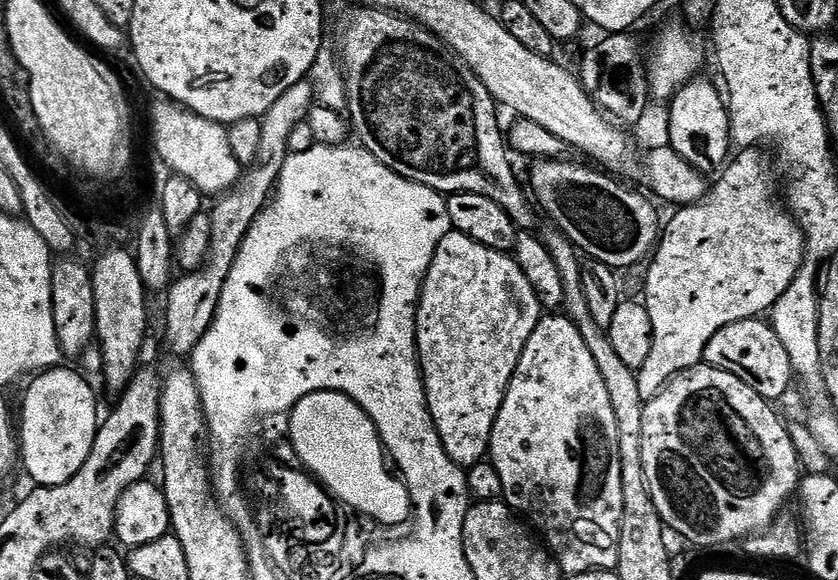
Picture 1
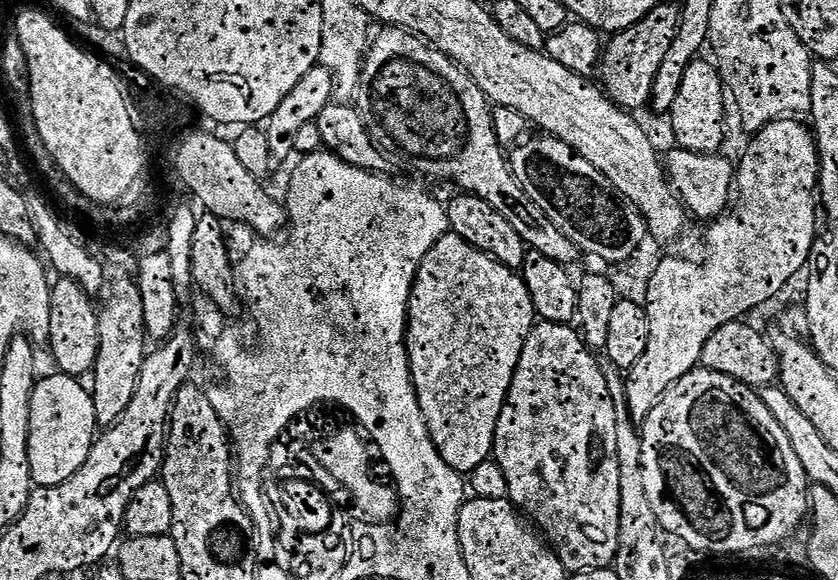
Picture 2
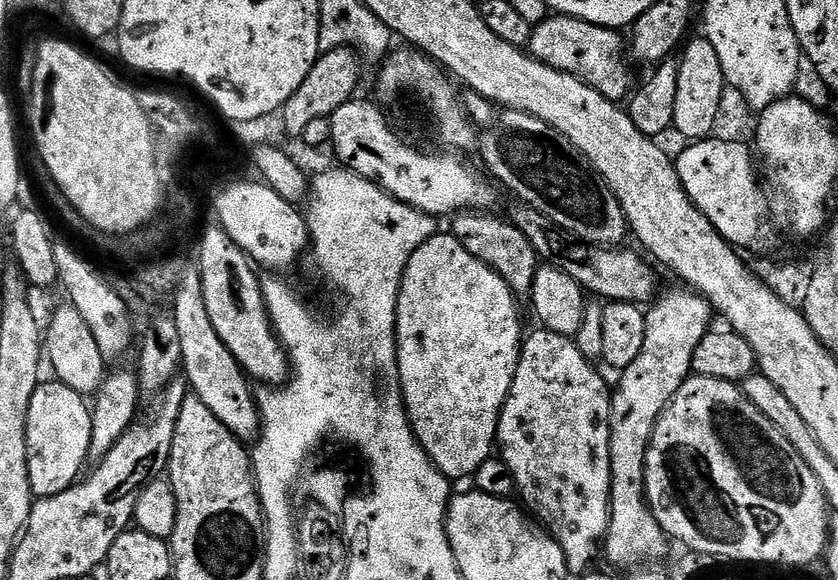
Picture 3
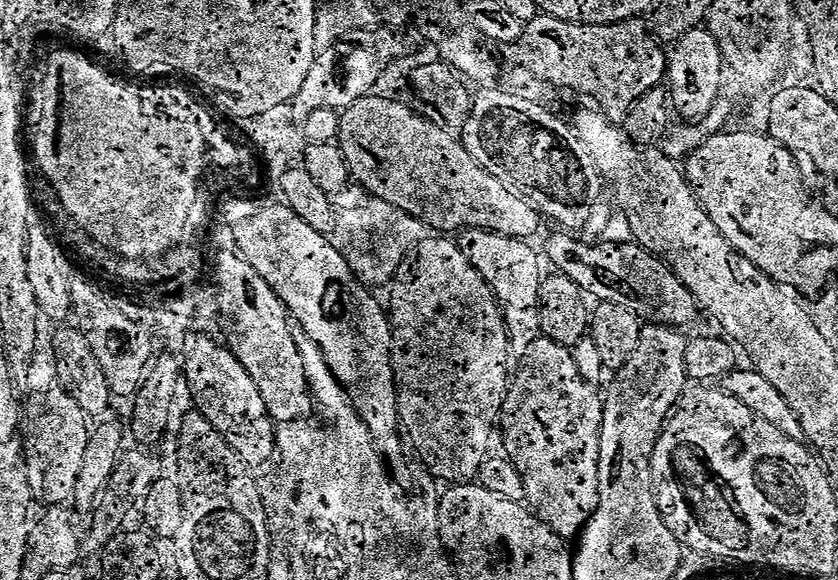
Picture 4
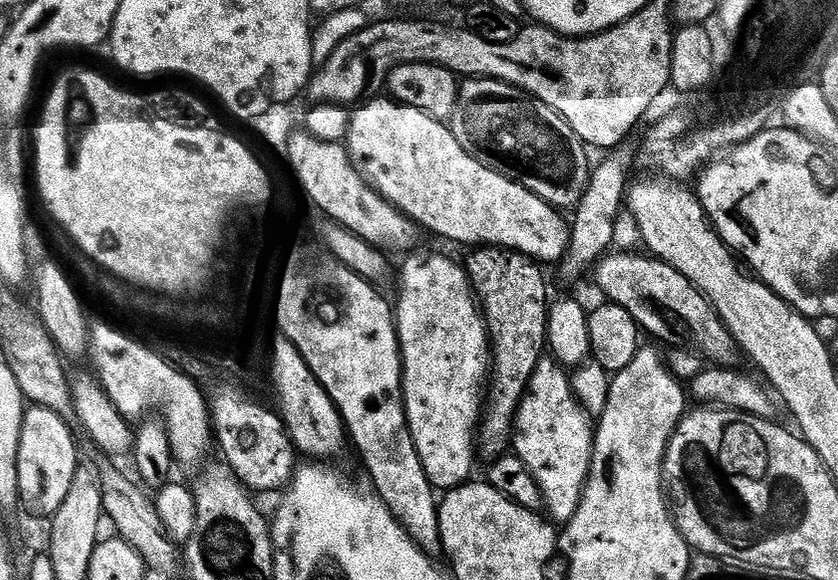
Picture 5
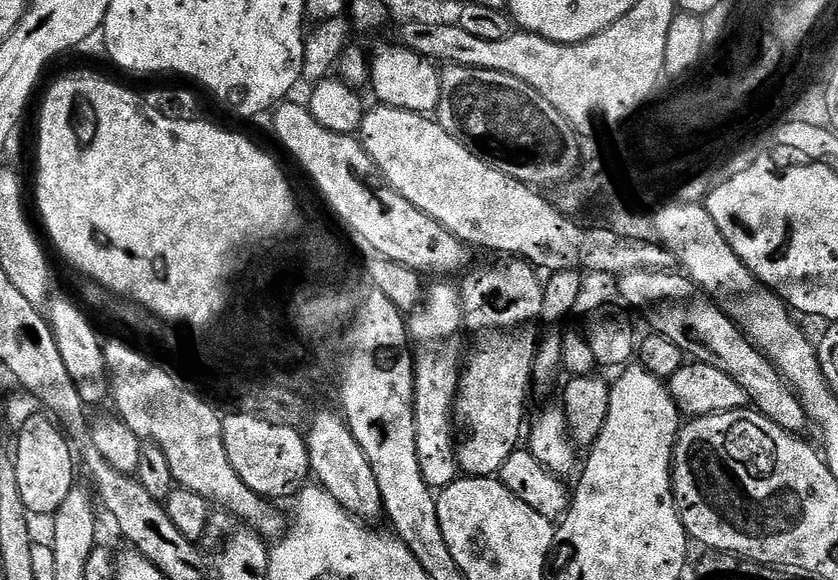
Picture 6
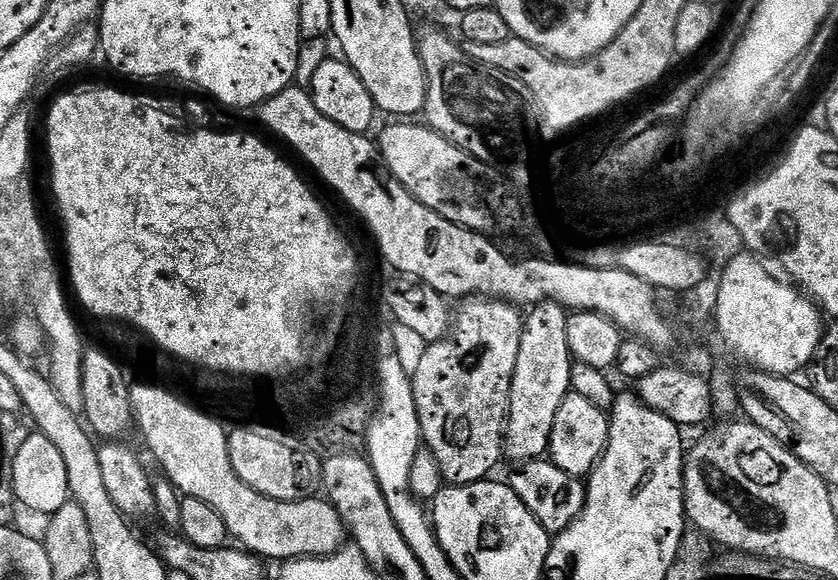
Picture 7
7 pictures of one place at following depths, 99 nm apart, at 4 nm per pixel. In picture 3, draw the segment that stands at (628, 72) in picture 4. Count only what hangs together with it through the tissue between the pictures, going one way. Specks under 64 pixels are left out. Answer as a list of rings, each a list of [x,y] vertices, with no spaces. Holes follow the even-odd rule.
[[[556,14],[533,27],[527,51],[546,66],[570,74],[592,88],[600,89],[607,100],[620,102],[629,91],[628,76],[620,61],[620,36],[617,29],[603,28],[573,16]]]

